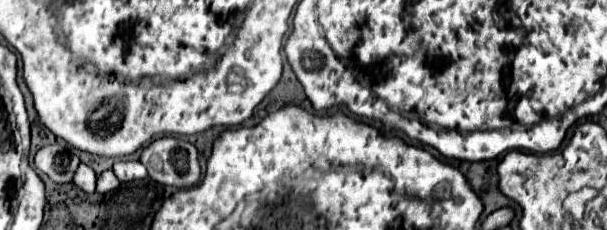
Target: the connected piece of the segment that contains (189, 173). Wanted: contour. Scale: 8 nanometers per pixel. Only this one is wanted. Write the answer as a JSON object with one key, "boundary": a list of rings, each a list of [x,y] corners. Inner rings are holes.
{"boundary":[[[161,137],[153,141],[141,155],[149,177],[161,185],[189,189],[201,179],[197,149],[177,137]]]}

